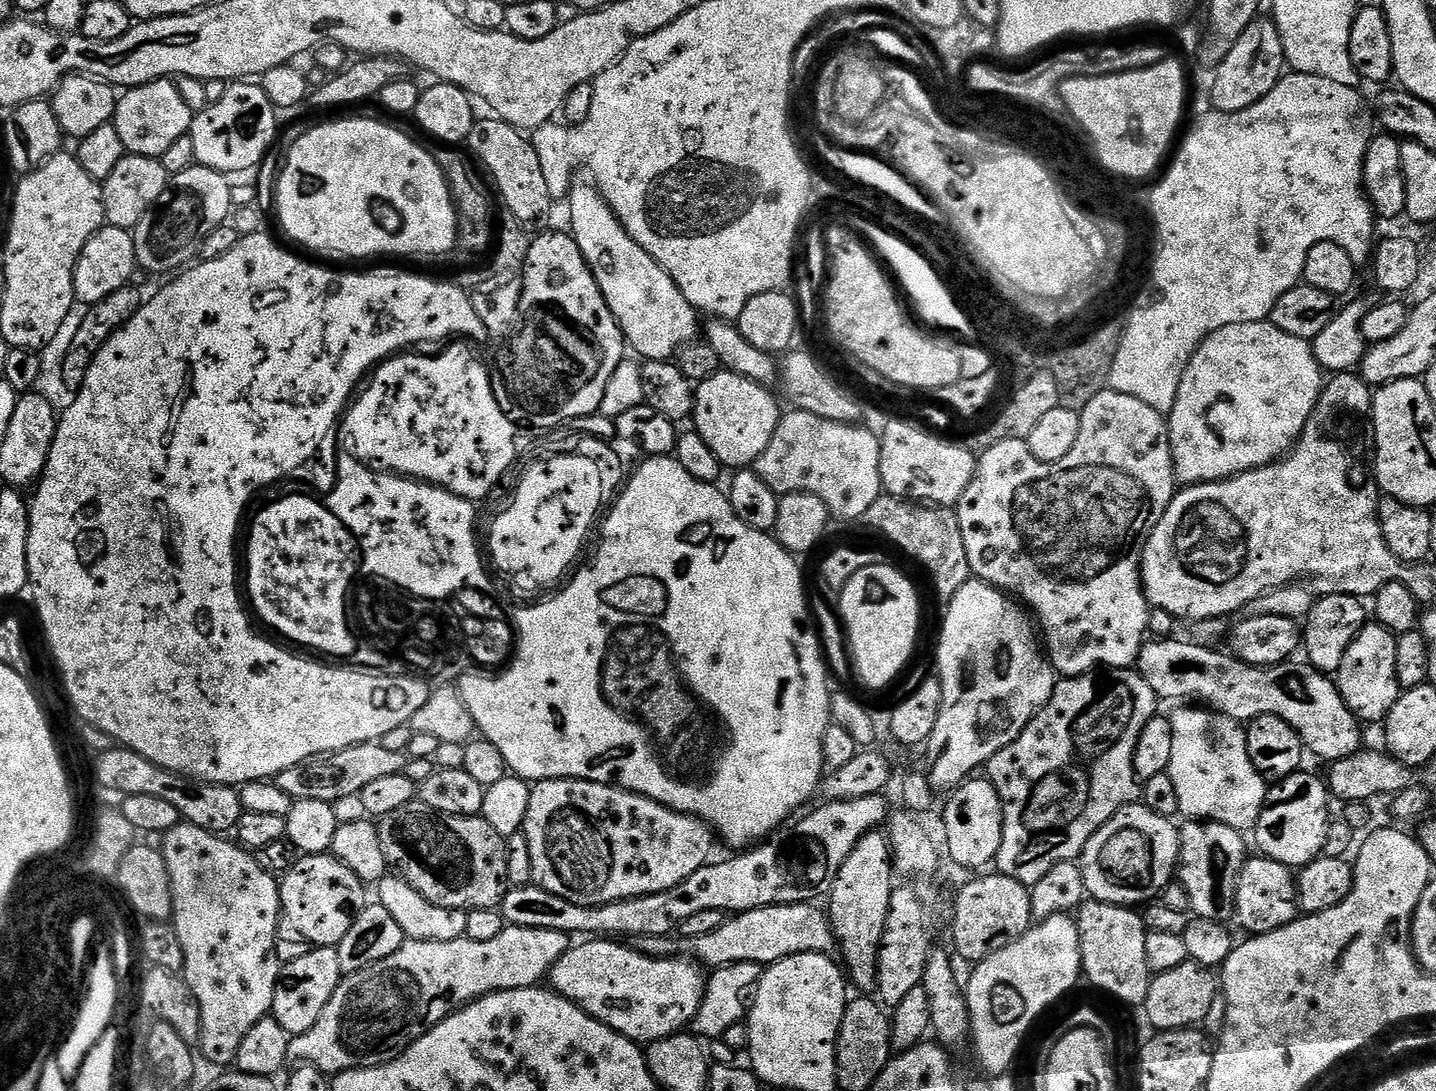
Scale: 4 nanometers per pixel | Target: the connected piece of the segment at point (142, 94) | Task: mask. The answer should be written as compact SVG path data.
M165 78L127 89L116 101L114 123L118 135L122 137L125 153L158 158L166 154L166 150L170 150L170 145L178 142L178 138L189 135L193 115L178 94L175 83Z

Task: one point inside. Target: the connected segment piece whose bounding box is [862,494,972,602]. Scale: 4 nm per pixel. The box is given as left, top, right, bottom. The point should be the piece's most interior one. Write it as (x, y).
(929, 534)

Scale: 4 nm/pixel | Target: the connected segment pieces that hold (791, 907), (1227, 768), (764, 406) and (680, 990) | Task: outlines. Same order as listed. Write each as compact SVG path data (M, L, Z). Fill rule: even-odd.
M812 902L807 904L775 904L758 910L746 910L745 912L729 915L724 924L718 926L718 930L710 930L710 934L687 937L683 943L685 950L689 953L685 953L693 961L699 962L709 969L729 968L731 964L737 964L738 962L750 962L751 964L767 966L787 956L802 954L803 952L835 953L837 951L836 936L832 932L832 921L828 919L823 907L815 908L816 906Z
M1180 706L1176 713L1171 713L1170 719L1174 726L1174 751L1170 754L1170 766L1168 767L1168 777L1174 782L1178 790L1178 806L1185 817L1193 820L1213 820L1219 824L1225 824L1231 828L1237 828L1242 833L1255 829L1258 818L1262 814L1264 799L1268 796L1269 785L1260 777L1258 770L1254 770L1254 762L1250 762L1250 754L1246 750L1246 731L1242 727L1241 721L1231 720L1230 717L1222 715L1220 712L1213 712L1203 706Z
M727 370L716 372L710 378L699 381L696 388L696 411L694 413L695 431L702 438L706 438L706 446L714 450L721 465L728 470L744 470L755 465L758 457L764 453L766 446L770 446L770 438L774 438L774 430L778 426L782 415L782 408L776 405L776 400L771 396L769 389L762 384L756 384Z
M588 938L583 942L573 943L554 962L550 973L551 991L574 1002L586 1014L590 1014L598 1022L620 1032L626 1038L637 1042L661 1040L674 1033L687 1029L696 1016L696 1010L704 997L705 973L699 963L691 959L665 958L662 956L647 956L637 952L635 947L617 942L612 938Z

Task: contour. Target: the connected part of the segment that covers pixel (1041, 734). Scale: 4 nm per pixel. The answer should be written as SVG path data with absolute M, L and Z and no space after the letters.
M1106 668L1087 672L1084 676L1070 676L1057 683L1054 694L1048 699L1046 706L1042 706L1040 713L1026 725L1022 734L1018 734L1018 738L1010 742L1010 746L998 750L998 754L990 757L986 765L986 778L998 790L998 798L1002 802L1002 814L1004 815L1002 846L998 846L998 854L994 861L995 871L999 875L1014 878L1014 882L1022 882L1031 886L1039 882L1043 875L1058 862L1079 861L1080 856L1086 850L1086 842L1090 842L1090 838L1094 838L1094 834L1102 830L1102 826L1106 826L1106 822L1110 822L1110 818L1114 818L1118 810L1122 810L1127 804L1135 804L1141 799L1142 784L1136 779L1134 750L1138 746L1138 738L1142 730L1146 730L1146 722L1150 722L1150 718L1157 715L1156 704L1158 705L1158 697L1154 694L1154 690L1150 690L1150 686L1146 686L1139 672L1132 668Z

